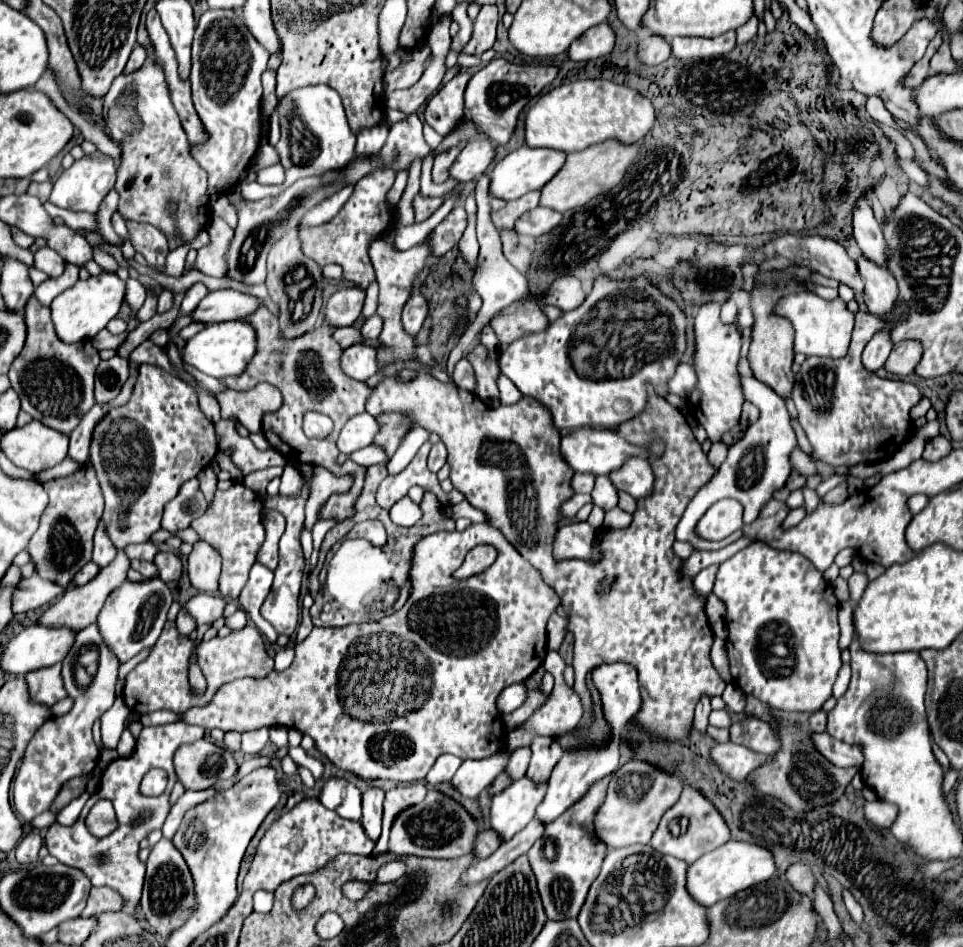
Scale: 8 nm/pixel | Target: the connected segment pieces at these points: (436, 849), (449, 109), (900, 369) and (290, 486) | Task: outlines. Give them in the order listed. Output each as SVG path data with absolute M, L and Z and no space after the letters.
M431 790L425 800L417 806L407 808L399 814L391 828L389 852L399 856L421 856L421 858L457 858L469 854L477 836L477 822L451 798L437 790Z
M459 72L427 102L425 122L441 136L449 136L461 124L461 120L465 120L463 92L469 78L471 76L467 72Z
M907 340L893 346L883 368L895 376L907 376L915 370L919 360L921 360L921 344L917 344L915 340Z
M287 464L283 468L283 476L281 476L281 494L289 494L289 492L297 492L297 488L301 488L301 476L297 476L297 468L293 464Z

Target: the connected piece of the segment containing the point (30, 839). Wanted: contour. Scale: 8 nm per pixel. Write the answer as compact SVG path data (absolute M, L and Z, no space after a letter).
M29 832L27 836L23 836L21 842L19 842L17 848L15 848L17 862L19 862L19 864L33 864L33 862L37 862L37 854L39 854L41 844L43 844L43 840L41 840L41 836L35 834L35 832Z

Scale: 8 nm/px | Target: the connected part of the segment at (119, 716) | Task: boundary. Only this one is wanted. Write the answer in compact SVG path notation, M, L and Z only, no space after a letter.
M117 683L115 685L116 697L115 704L101 716L101 739L104 747L115 749L123 732L123 722L125 716L131 712L129 708L125 708L123 702L123 690L121 694L117 694Z

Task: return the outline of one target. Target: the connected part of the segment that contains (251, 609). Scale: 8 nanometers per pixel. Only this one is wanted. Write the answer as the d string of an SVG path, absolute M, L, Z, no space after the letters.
M255 562L253 568L251 568L251 574L249 574L249 582L247 586L243 588L241 596L239 596L239 604L243 606L243 610L251 616L251 620L255 622L255 626L261 630L261 632L269 632L269 642L271 644L277 644L277 638L279 634L275 632L275 628L259 614L259 608L261 604L265 602L265 598L269 596L271 592L271 584L273 584L273 572L269 568L265 568L263 564Z

